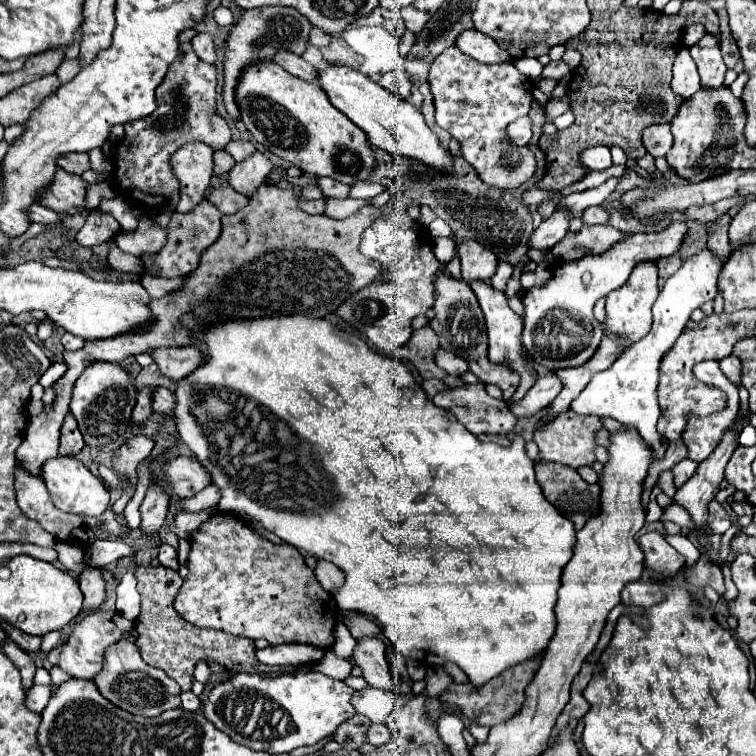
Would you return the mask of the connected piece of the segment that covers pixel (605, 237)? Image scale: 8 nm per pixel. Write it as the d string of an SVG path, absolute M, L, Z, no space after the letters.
M610 224L582 226L580 232L568 232L556 246L552 246L552 254L558 262L576 260L586 254L602 254L624 236L624 232L612 228Z

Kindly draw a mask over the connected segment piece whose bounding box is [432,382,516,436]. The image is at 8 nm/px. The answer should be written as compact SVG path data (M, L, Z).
M478 382L478 384L466 384L462 388L456 388L456 390L450 390L446 394L436 394L434 398L434 404L440 406L440 408L446 408L450 410L460 424L464 424L466 430L470 430L472 434L492 434L492 436L506 436L506 434L512 434L514 432L514 426L516 426L516 418L512 416L512 412L508 410L508 404L504 400L498 400L498 398L492 398L486 394L484 390L484 384Z

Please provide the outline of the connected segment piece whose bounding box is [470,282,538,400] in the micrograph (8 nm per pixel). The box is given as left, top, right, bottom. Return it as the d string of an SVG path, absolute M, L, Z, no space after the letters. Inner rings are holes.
M472 282L470 284L474 294L478 296L478 302L480 302L480 308L486 316L486 330L488 330L488 358L494 362L494 364L502 364L502 366L508 366L510 370L518 372L520 376L520 386L514 394L512 400L520 400L530 388L532 384L536 382L538 374L534 370L534 366L530 364L530 360L524 356L524 348L522 348L522 342L520 342L520 334L522 334L522 318L516 316L510 308L508 308L508 302L506 302L506 294L502 292L496 292L490 284L484 284L484 282Z

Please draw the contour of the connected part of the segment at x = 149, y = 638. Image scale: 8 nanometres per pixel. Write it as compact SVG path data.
M138 566L136 580L138 580L138 592L142 596L142 610L134 622L134 628L138 632L136 646L140 648L142 660L146 664L164 670L170 678L174 678L180 684L182 690L192 688L192 674L200 660L222 664L232 674L234 672L258 674L260 662L254 654L256 652L254 640L238 638L220 630L196 628L176 612L174 596L182 586L182 578L178 576L178 572L166 566Z

